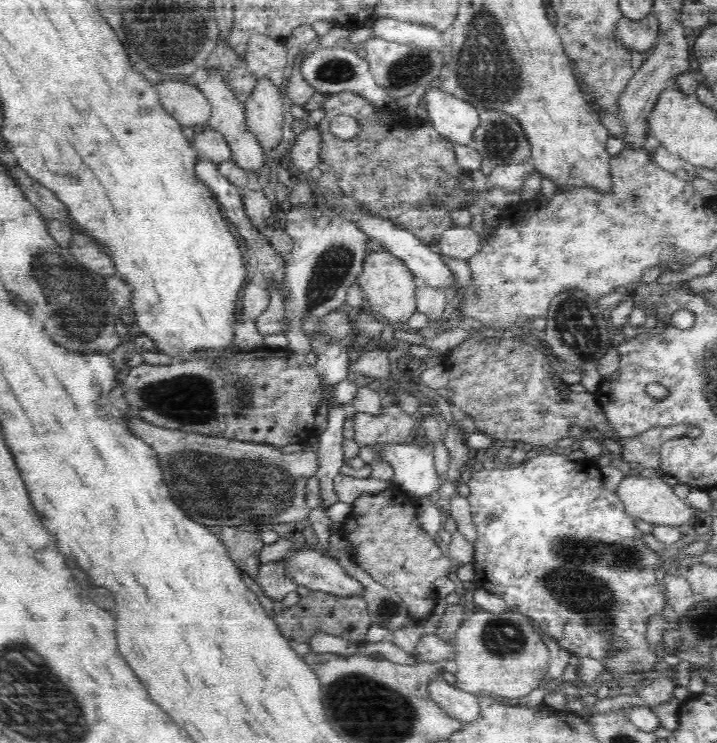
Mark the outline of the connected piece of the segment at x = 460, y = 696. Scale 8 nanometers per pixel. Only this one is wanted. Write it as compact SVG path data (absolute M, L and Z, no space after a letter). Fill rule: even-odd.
M444 679L430 681L427 686L430 698L450 717L469 723L480 716L476 694L449 684Z

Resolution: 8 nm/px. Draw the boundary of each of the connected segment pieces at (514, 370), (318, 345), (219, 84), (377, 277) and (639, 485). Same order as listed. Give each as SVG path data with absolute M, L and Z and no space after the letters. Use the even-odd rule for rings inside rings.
M470 331L470 338L458 344L449 352L442 364L448 370L447 395L453 403L455 411L467 414L474 422L476 433L483 433L492 439L523 441L530 443L536 450L554 444L561 438L569 436L571 426L578 426L582 432L596 431L611 438L614 442L622 444L622 456L627 462L638 462L647 468L658 468L660 455L658 448L664 440L678 438L680 436L692 437L698 434L698 429L691 425L675 425L668 428L654 428L648 431L638 432L632 436L620 436L616 429L610 425L604 407L599 403L597 396L592 392L573 392L570 385L564 383L560 372L556 372L550 364L549 358L542 346L530 346L524 344L518 337L498 338L498 336L484 336L481 331Z
M310 335L309 339L312 345L311 352L318 357L314 367L322 378L322 385L326 386L326 382L346 380L347 367L350 365L347 347L341 343L332 344L324 338L315 338L314 335Z
M213 56L207 61L212 62L214 69L207 70L206 80L198 82L197 88L206 95L212 107L211 117L206 122L209 128L215 128L224 134L228 144L231 146L232 160L238 163L246 170L258 172L258 169L266 160L266 156L262 153L262 147L258 145L256 137L247 131L244 124L245 103L242 102L236 93L236 87L232 87L233 72L238 68L236 64L228 64L226 68L219 66L219 62L213 61Z
M388 250L371 252L364 259L362 276L358 276L357 284L364 297L368 299L372 314L384 321L401 327L417 312L415 298L414 274L409 266Z
M626 474L615 493L630 516L637 517L649 523L655 523L656 525L672 524L679 526L690 519L694 508L686 500L679 498L674 493L673 484L674 480L668 477L656 476L646 478L646 476L639 474Z

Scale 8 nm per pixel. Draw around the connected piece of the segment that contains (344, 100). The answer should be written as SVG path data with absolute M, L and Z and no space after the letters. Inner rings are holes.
M351 91L328 93L322 103L325 116L319 122L317 129L320 132L320 160L330 164L334 175L338 177L340 186L345 194L357 204L357 210L372 215L392 225L412 231L426 245L439 244L440 239L448 228L454 226L452 212L473 207L474 200L480 199L477 191L464 190L460 178L466 174L471 178L471 172L464 170L458 164L452 141L444 138L432 124L429 117L424 120L419 117L411 118L404 112L399 112L393 102L388 105L372 103L367 98ZM347 114L356 119L360 132L348 140L336 137L329 129L330 121L334 116Z

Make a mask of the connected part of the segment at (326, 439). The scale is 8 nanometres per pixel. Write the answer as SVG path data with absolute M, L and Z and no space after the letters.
M340 405L331 411L328 416L328 426L319 435L320 466L314 474L318 479L320 509L326 515L332 505L340 502L339 492L335 489L335 478L340 474L340 468L344 466L342 438L346 414Z

